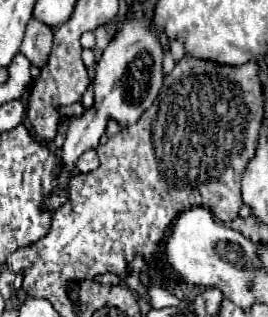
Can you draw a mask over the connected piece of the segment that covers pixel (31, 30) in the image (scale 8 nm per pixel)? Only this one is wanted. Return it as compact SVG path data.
M31 19L27 23L25 39L21 43L21 53L29 59L31 65L41 69L41 67L45 67L45 63L49 59L51 45L53 45L53 29L39 23L37 19Z

